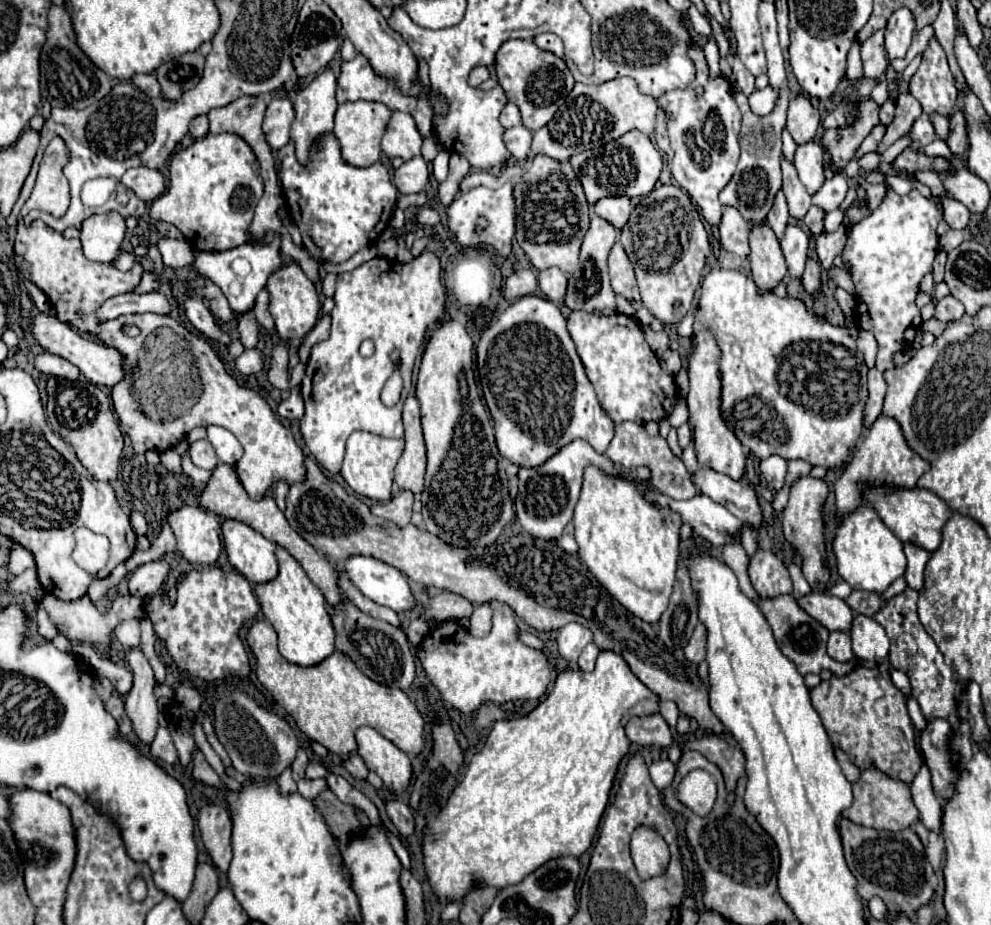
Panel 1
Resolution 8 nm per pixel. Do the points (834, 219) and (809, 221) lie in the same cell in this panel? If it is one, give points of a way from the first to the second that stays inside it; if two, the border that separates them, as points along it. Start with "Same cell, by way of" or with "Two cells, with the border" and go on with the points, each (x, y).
Two cells, with the border (825, 232), (824, 220), (827, 211)

